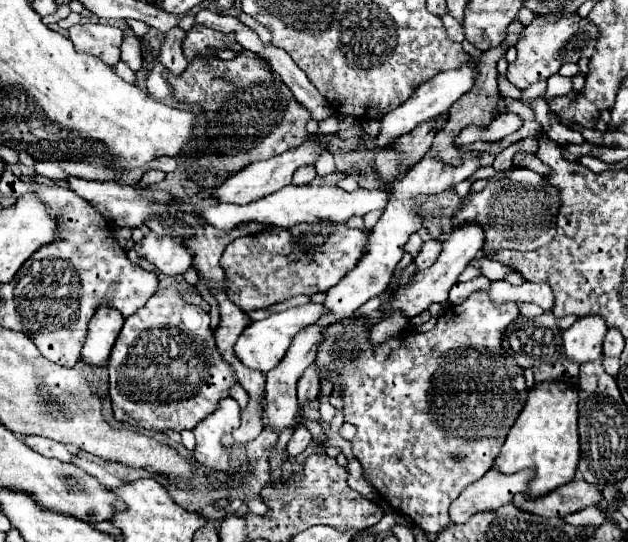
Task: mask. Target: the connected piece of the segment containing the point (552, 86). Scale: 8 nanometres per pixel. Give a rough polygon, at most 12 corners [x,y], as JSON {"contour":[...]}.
{"contour":[[561,75],[549,77],[543,101],[573,91],[571,81]]}

